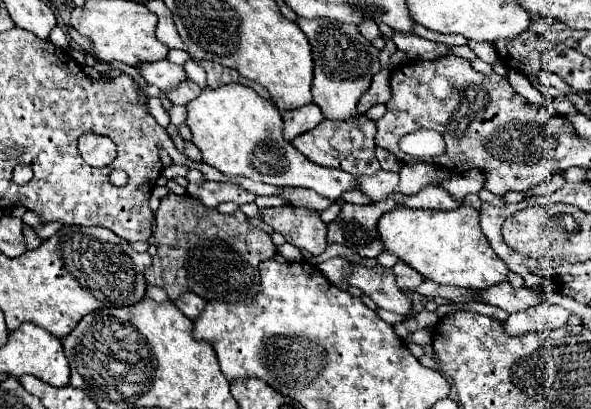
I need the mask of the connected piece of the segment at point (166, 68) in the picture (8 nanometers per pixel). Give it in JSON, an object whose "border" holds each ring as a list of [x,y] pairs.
{"border":[[[166,59],[156,61],[156,63],[138,63],[134,69],[138,71],[138,75],[146,83],[156,85],[162,91],[174,89],[178,83],[182,83],[186,79],[186,73],[184,73],[182,65],[174,65],[174,63],[166,61]]]}

